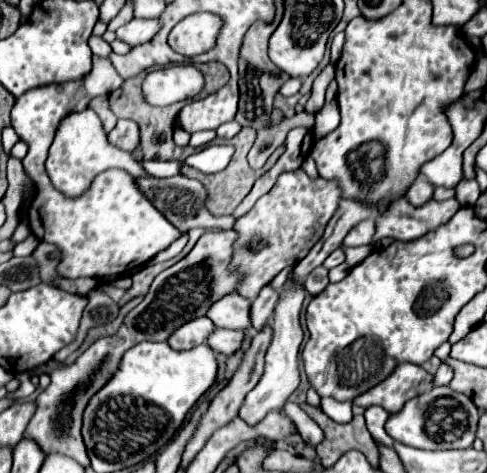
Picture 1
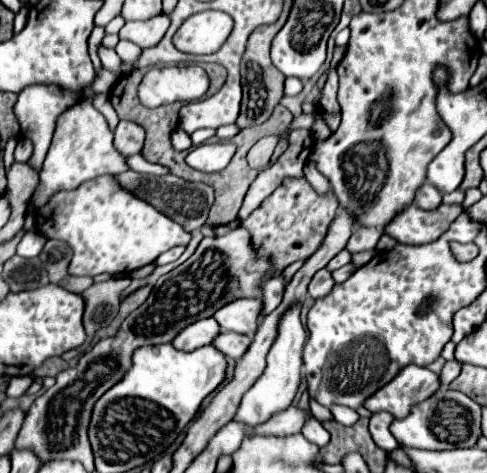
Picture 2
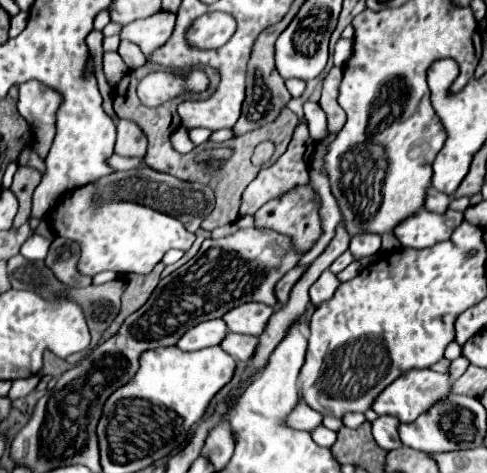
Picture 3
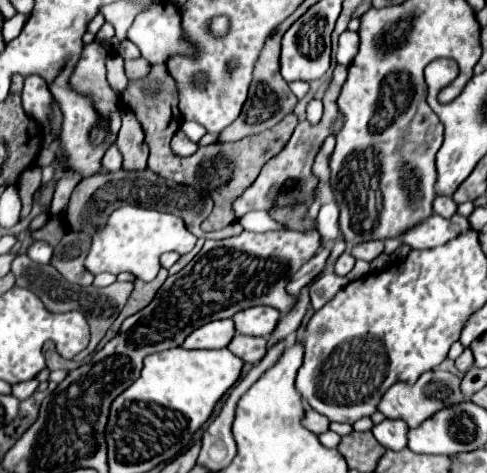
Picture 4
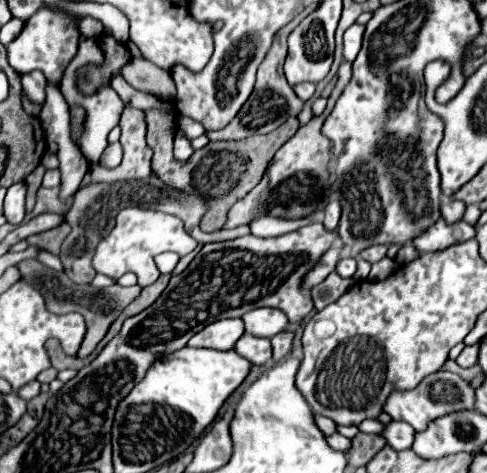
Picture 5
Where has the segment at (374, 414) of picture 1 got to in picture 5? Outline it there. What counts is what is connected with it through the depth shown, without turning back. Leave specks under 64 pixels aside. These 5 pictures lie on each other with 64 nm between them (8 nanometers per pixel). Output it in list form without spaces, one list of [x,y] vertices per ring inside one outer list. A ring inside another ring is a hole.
[[[390,422],[384,430],[384,438],[394,450],[410,448],[414,442],[414,434],[414,428],[410,428],[406,422]]]

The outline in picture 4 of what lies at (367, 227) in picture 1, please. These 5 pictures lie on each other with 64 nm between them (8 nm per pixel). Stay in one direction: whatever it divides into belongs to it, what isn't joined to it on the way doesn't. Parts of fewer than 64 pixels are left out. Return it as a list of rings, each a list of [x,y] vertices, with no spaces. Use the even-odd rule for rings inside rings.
[[[372,240],[368,244],[358,244],[358,246],[352,248],[352,256],[360,258],[360,260],[366,260],[366,262],[372,262],[382,252],[384,252],[384,242],[380,242],[380,240]]]

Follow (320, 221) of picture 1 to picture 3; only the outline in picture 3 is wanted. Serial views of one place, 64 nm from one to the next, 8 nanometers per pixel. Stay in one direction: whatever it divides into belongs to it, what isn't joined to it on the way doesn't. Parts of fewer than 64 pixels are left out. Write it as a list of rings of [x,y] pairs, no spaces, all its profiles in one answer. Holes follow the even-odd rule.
[[[296,188],[280,196],[280,200],[260,208],[260,212],[254,216],[260,230],[272,228],[276,232],[288,234],[292,240],[296,240],[296,244],[300,244],[300,248],[310,250],[322,234],[312,188]]]

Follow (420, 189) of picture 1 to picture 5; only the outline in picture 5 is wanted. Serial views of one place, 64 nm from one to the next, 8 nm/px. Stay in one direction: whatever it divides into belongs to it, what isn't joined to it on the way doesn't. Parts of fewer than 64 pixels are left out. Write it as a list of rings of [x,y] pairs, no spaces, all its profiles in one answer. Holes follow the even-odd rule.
[[[452,200],[448,204],[442,204],[442,218],[448,222],[448,224],[456,224],[464,218],[464,212],[466,212],[466,204],[460,202],[460,200]]]

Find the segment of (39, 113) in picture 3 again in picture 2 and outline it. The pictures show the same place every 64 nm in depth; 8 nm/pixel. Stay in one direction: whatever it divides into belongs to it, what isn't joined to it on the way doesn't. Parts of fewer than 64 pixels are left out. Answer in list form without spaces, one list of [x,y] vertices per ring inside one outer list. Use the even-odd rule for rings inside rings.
[[[32,84],[26,86],[20,94],[18,94],[18,102],[14,106],[14,114],[22,126],[22,134],[26,138],[30,138],[34,142],[34,156],[30,160],[30,166],[40,170],[40,164],[46,158],[46,152],[50,148],[52,142],[52,134],[54,134],[54,126],[56,126],[56,118],[74,102],[70,92],[64,92],[58,86],[44,86],[44,84]]]

